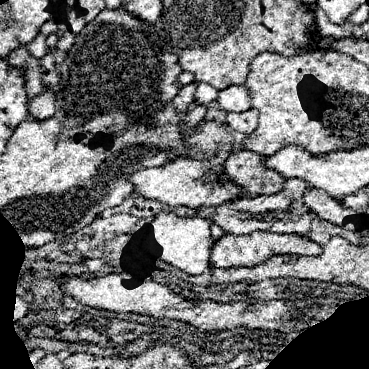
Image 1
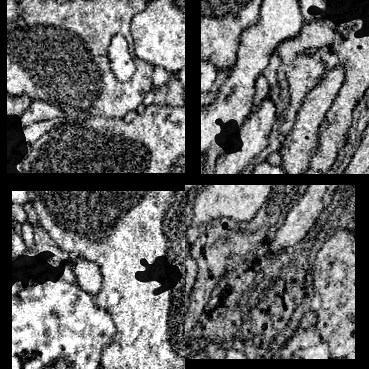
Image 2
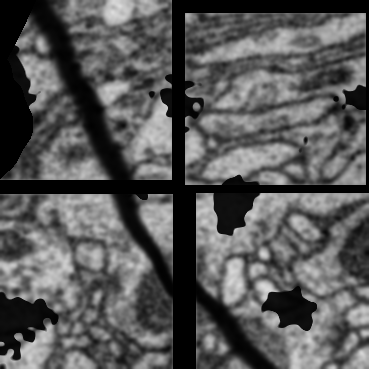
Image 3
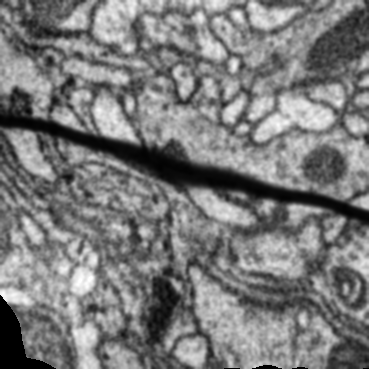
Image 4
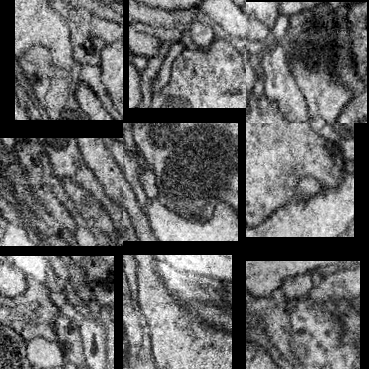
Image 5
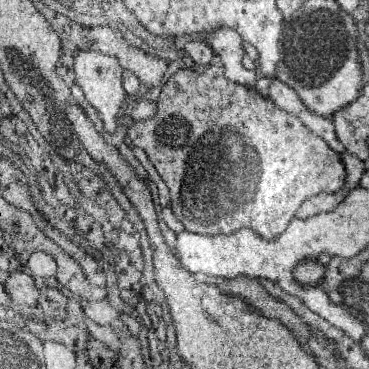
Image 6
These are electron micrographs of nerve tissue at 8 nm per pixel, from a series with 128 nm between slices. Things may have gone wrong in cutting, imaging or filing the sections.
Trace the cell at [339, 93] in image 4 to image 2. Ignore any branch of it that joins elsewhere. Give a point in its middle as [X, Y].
[40, 111]

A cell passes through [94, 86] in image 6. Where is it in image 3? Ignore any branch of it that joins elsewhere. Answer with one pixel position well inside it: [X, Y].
[238, 164]

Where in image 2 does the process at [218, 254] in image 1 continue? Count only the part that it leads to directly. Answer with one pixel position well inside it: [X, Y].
[295, 151]

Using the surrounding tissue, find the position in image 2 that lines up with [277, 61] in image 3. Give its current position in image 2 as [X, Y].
[354, 131]

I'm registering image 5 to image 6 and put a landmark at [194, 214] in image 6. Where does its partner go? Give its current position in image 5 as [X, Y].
[185, 196]

